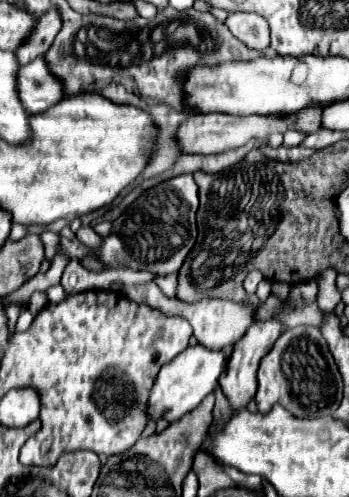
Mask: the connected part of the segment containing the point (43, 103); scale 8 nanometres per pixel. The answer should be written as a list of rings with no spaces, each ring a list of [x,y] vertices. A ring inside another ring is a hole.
[[[44,57],[34,59],[18,73],[18,97],[30,115],[44,111],[64,99],[62,85],[52,79],[52,75],[48,75]]]

